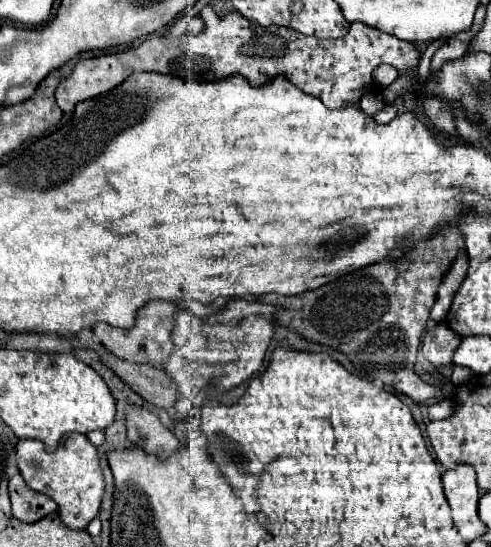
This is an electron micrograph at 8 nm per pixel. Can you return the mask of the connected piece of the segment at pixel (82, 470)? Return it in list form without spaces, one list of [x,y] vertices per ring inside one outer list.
[[[67,433],[53,453],[47,453],[39,439],[21,439],[17,443],[17,467],[31,489],[49,495],[57,503],[59,519],[67,527],[85,529],[87,523],[97,517],[105,483],[99,469],[97,449],[85,435]]]

